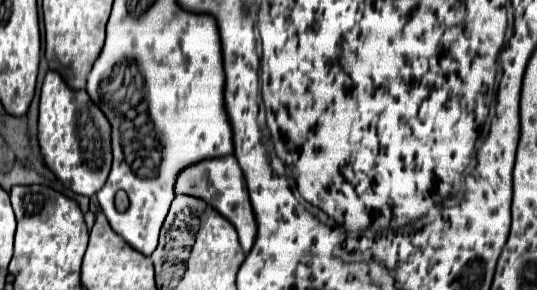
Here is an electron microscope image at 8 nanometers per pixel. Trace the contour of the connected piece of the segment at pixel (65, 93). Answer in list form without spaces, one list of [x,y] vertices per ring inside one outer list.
[[[49,71],[41,89],[39,145],[47,167],[57,179],[79,195],[95,195],[111,169],[111,125],[87,91],[73,91],[57,71]]]

